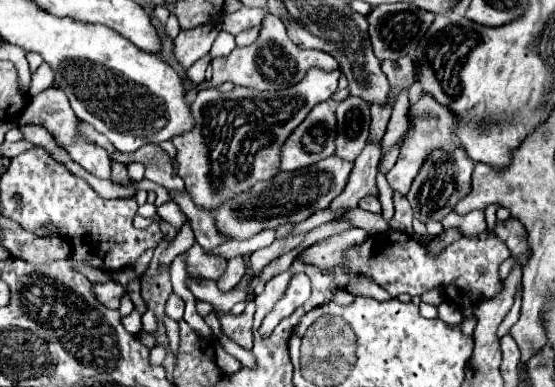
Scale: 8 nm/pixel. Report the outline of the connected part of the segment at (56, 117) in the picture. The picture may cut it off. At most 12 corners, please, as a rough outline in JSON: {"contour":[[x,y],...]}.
{"contour":[[46,88],[18,126],[42,126],[74,162],[110,180],[110,156],[78,134],[66,94]]}

